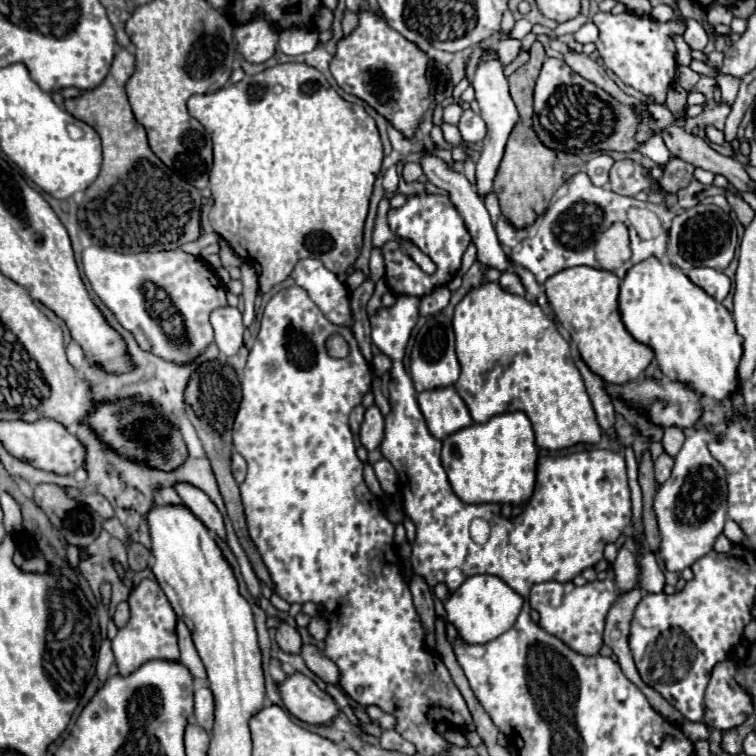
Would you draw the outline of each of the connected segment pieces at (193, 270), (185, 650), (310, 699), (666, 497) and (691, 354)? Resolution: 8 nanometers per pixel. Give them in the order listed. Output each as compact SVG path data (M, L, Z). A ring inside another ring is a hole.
M98 246L84 248L82 254L84 274L94 290L94 294L108 306L118 324L132 332L138 346L150 346L148 350L162 360L168 360L176 366L192 364L200 354L206 352L210 342L214 342L214 330L210 324L210 314L216 308L224 308L226 302L226 286L220 284L214 270L198 256L182 252L182 250L162 250L162 252L140 252L140 254L120 254L108 252ZM152 282L156 288L166 290L170 300L174 302L186 326L188 346L178 346L170 342L160 324L150 318L146 310L146 296L142 292L142 284Z
M178 620L178 644L180 644L180 662L190 670L194 678L206 678L206 668L194 648L194 642L190 638L190 630L182 620Z
M298 672L288 676L282 684L278 684L278 688L290 714L300 718L302 722L328 726L340 712L330 694L320 690L310 678Z
M700 428L690 432L682 450L674 458L670 478L660 484L654 494L654 514L660 532L658 558L670 572L682 572L698 558L708 554L714 546L716 536L724 528L728 508L724 468L708 452L708 442L714 438L716 434Z
M648 258L628 270L626 278L620 286L620 312L626 330L642 344L648 344L656 352L658 366L662 374L672 382L682 382L690 390L698 392L700 396L710 396L714 400L732 400L736 392L742 388L742 380L738 376L740 360L744 354L744 340L736 332L732 322L732 314L708 296L700 286L696 286L686 274L678 268L664 266L656 258Z

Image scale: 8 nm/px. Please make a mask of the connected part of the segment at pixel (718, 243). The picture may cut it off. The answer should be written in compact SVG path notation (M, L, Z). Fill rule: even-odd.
M698 204L690 210L684 210L672 220L670 232L668 232L668 258L674 266L680 270L690 270L696 266L708 266L714 270L726 270L730 262L734 260L738 236L736 236L736 226L730 220L730 216L718 208L718 206L704 206Z

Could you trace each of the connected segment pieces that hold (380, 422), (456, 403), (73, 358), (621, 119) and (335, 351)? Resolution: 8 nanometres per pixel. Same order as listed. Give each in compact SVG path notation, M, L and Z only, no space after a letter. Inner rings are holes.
M370 406L360 426L360 442L366 450L374 450L380 446L382 436L384 436L384 418L376 406Z
M454 386L420 392L418 406L426 418L430 434L438 440L472 424L470 412Z
M70 342L70 344L66 346L66 356L68 356L68 362L70 362L74 368L80 368L80 366L86 364L86 362L84 362L84 352L82 352L82 348L80 348L76 342Z
M548 58L544 62L534 90L534 132L546 148L570 154L582 154L586 150L588 154L608 150L632 152L638 148L634 142L638 128L640 118L632 108L580 78L564 60Z
M332 334L326 344L328 344L328 354L332 358L346 358L350 354L350 348L348 348L346 340L340 334Z

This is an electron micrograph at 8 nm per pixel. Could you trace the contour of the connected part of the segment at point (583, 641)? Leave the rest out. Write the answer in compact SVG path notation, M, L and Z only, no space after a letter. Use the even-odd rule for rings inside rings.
M594 580L584 586L572 582L542 582L530 590L530 606L540 614L540 628L558 636L568 648L582 656L594 656L600 652L604 640L604 624L608 610L616 598L612 580Z

